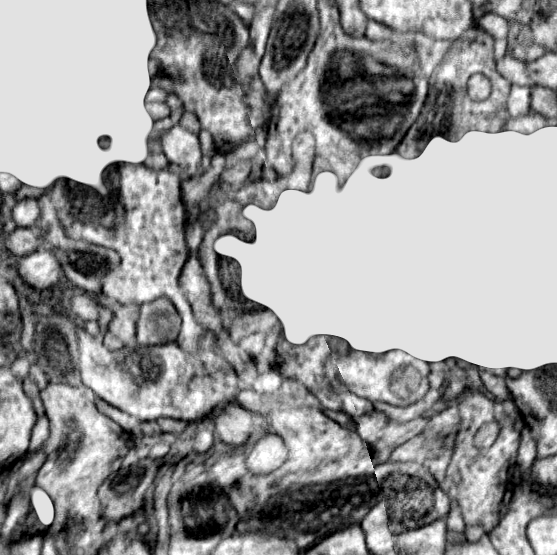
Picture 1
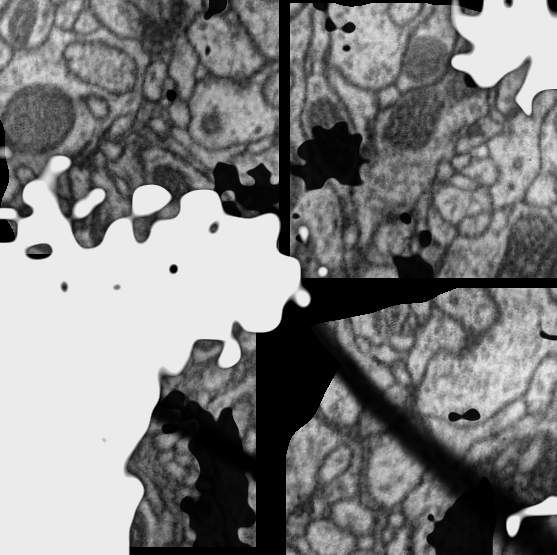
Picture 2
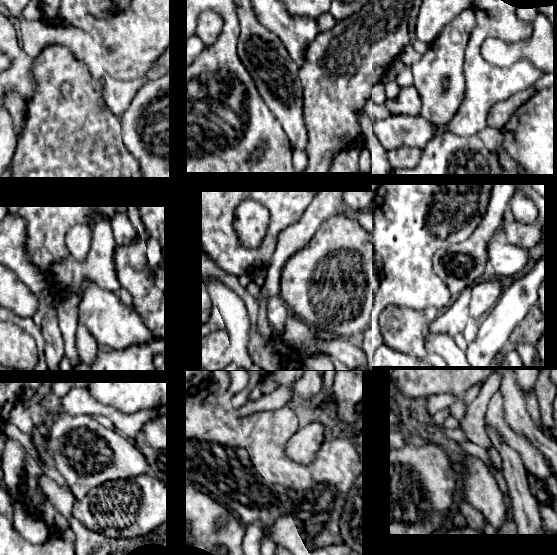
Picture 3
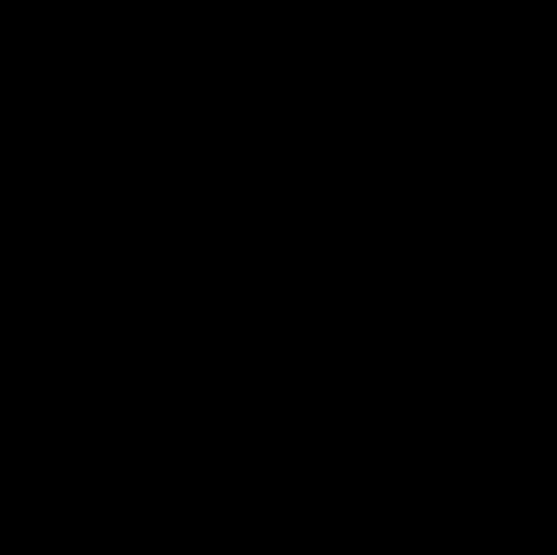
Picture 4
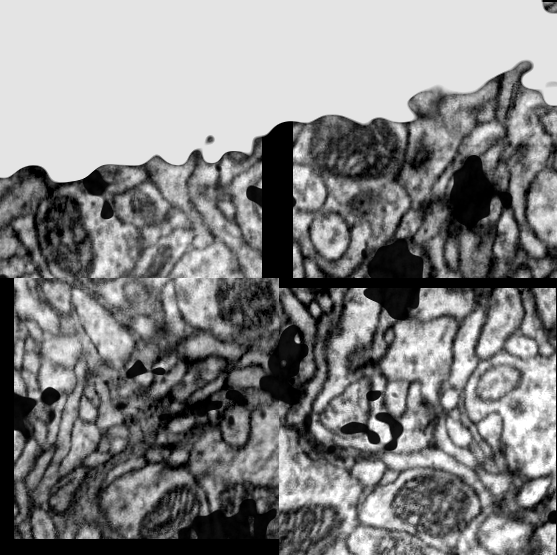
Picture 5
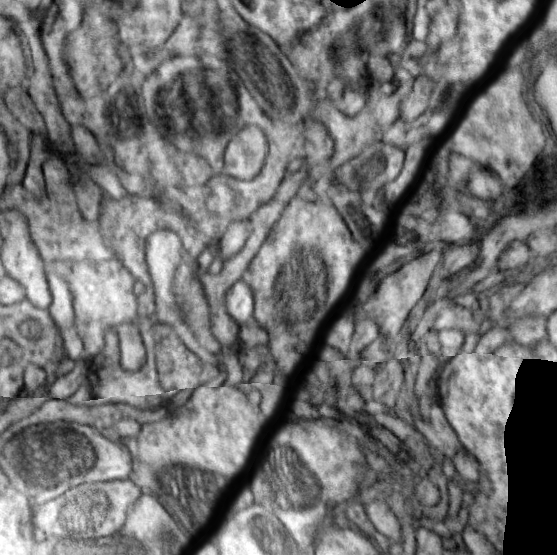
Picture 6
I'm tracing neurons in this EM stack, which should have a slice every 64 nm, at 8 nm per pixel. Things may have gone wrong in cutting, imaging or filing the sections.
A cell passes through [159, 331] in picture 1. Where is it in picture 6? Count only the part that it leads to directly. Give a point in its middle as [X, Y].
[365, 333]

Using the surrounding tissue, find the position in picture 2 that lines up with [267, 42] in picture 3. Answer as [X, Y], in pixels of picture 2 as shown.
[329, 111]

